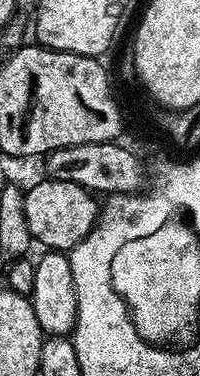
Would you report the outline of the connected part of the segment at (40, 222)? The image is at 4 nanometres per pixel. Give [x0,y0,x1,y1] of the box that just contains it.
[24,179,98,251]

